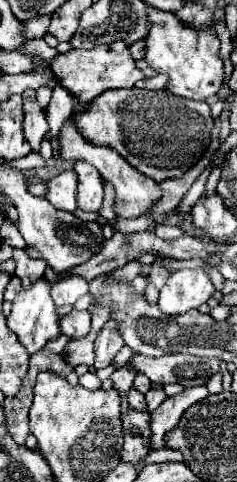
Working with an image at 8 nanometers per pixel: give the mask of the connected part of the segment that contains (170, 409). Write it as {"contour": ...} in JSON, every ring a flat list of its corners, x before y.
{"contour":[[199,386,199,388,187,388,183,390,181,394,175,394,175,396,169,396,155,412,151,412,151,422,149,422,149,428,151,428,151,448,165,448,165,442,161,442,165,438,165,432,175,428,179,418,183,416,183,412,203,400,207,396,207,388,205,386]]}

